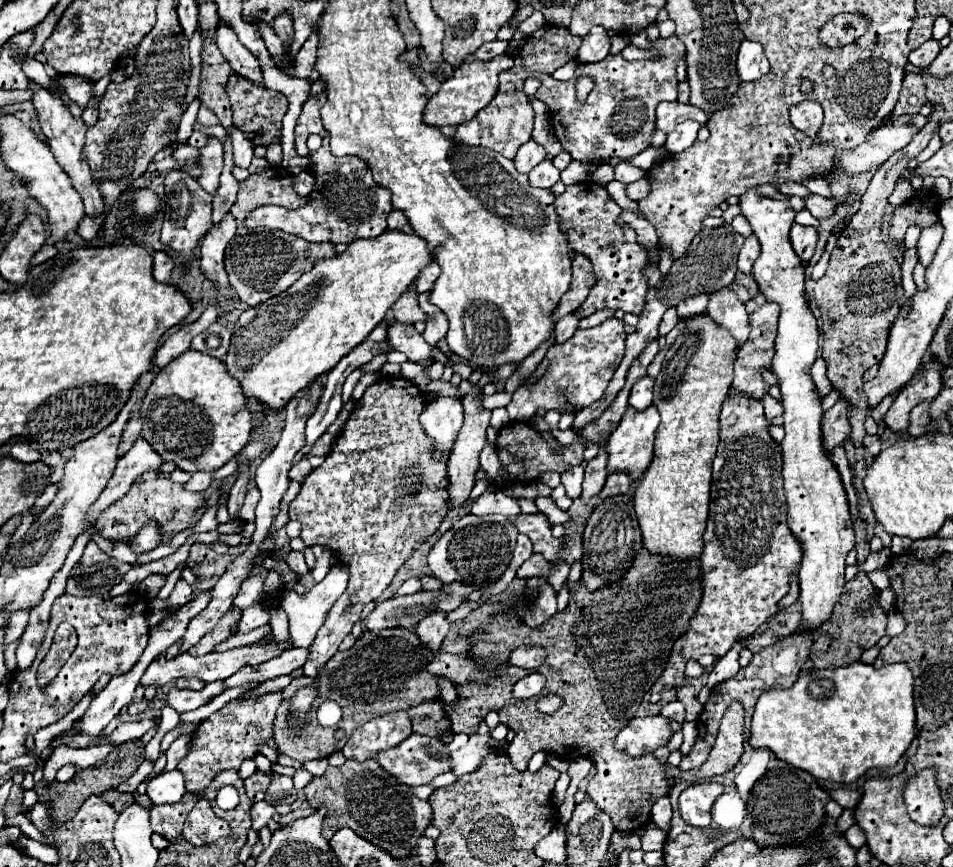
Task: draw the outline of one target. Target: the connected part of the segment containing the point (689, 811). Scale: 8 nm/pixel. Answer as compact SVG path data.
M694 783L688 785L678 799L680 815L686 823L706 827L710 823L710 809L716 797L724 791L720 783Z

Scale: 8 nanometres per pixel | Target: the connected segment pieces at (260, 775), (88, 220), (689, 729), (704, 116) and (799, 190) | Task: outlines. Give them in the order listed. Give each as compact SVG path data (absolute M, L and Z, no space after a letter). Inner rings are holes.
M254 771L254 775L250 775L246 781L244 781L244 787L246 787L246 795L256 803L256 801L262 801L264 799L264 793L268 789L268 783L272 781L272 775L276 773L264 773L264 771Z
M84 215L84 219L78 223L78 235L84 239L92 239L98 233L100 223L102 223L100 219L92 219L92 217Z
M682 723L682 733L684 733L684 743L680 747L682 755L688 753L688 749L692 749L694 741L696 741L696 725L694 723Z
M662 101L656 107L656 129L664 131L664 133L670 133L676 125L680 125L686 119L706 123L710 119L710 115L706 111L700 111L694 105L684 105L684 103L678 103L678 101L674 101L674 103Z
M788 181L788 183L776 183L774 187L776 187L780 193L784 193L784 195L798 195L798 197L810 195L810 191L808 191L804 185L794 183L794 181Z

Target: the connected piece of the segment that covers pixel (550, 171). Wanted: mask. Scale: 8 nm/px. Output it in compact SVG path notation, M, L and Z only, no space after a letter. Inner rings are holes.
M544 159L540 165L536 165L530 173L528 179L532 183L532 187L544 187L550 189L558 179L560 179L560 171L556 167L552 167L552 161Z

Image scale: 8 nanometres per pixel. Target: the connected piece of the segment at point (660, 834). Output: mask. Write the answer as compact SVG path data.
M659 828L647 829L641 837L641 848L644 851L662 851L667 833Z

